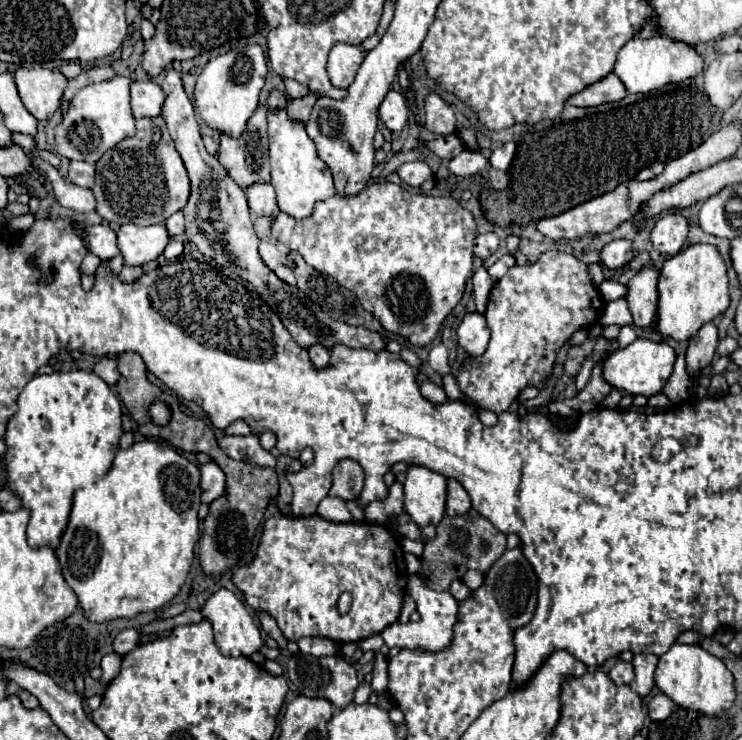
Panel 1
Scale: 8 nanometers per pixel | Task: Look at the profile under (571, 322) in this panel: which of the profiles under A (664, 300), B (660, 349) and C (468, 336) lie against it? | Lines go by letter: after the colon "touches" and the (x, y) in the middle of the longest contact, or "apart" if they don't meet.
A: apart
B: apart
C: touches (489, 338)

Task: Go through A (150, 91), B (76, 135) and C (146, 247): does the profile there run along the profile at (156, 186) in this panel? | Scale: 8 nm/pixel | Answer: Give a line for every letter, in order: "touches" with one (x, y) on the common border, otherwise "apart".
A: touches (148, 117)
B: touches (120, 141)
C: touches (142, 225)

